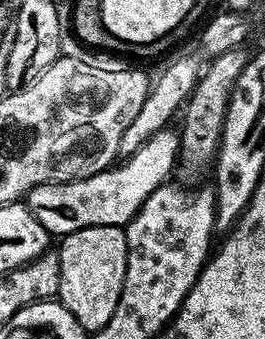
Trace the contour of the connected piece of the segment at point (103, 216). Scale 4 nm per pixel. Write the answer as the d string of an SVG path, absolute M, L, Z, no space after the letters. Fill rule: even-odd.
M166 128L155 133L136 153L92 177L33 187L25 198L27 210L51 235L66 235L85 227L97 227L101 223L126 223L133 220L151 192L168 180L167 156L171 149L173 153L171 132L170 128Z

